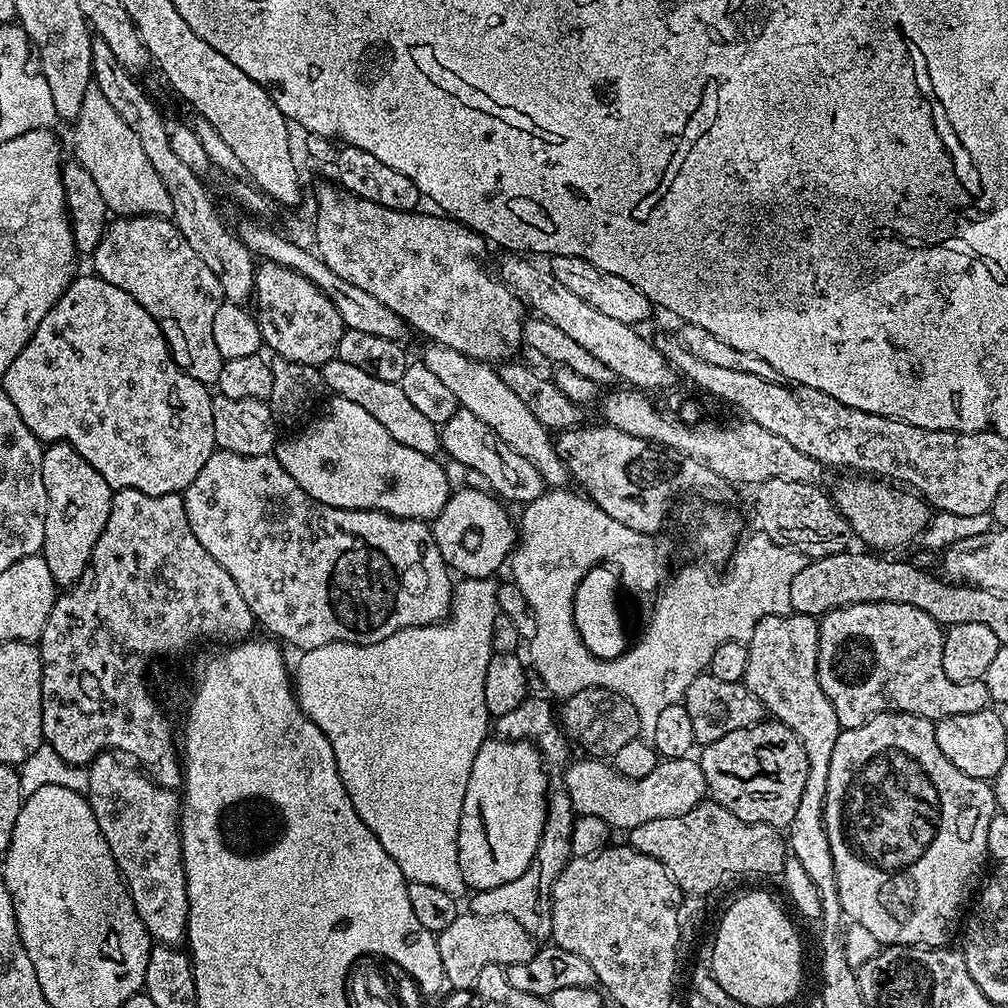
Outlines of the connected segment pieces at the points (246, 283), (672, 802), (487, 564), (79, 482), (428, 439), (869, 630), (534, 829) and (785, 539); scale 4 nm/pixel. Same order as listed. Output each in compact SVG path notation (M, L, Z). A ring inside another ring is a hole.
M99 38L92 41L92 83L96 84L107 101L117 114L122 116L127 126L134 130L138 140L142 144L143 153L150 158L150 163L154 166L155 173L162 178L162 183L166 186L166 191L170 194L173 212L171 221L176 229L190 242L194 254L206 262L206 267L214 273L214 278L218 278L220 289L224 291L224 299L230 304L243 305L244 299L253 295L256 287L257 261L254 259L251 250L241 242L239 236L231 227L227 228L219 214L216 213L216 206L212 202L208 192L204 189L201 177L190 166L185 166L178 159L178 154L174 154L170 147L168 137L168 124L160 117L160 112L156 109L151 98L136 85L137 77L133 73L127 72L114 58L114 53L106 42Z
M583 758L569 763L563 769L562 786L570 794L570 802L580 816L602 818L614 830L631 830L642 822L654 822L654 818L670 818L674 814L686 814L694 806L705 803L709 795L708 783L695 759L661 759L646 778L631 780L600 758Z
M461 486L449 495L440 515L430 524L449 569L460 571L459 575L469 580L487 580L495 577L503 564L505 567L518 543L518 528L503 507L507 508L484 488Z
M63 442L47 445L42 451L42 486L46 486L46 534L42 555L54 582L64 590L76 583L92 559L92 551L110 518L113 488L106 478Z
M337 359L322 365L320 377L332 396L341 396L362 406L362 410L367 410L388 431L394 442L402 442L402 446L410 446L410 450L418 450L418 454L430 457L435 457L441 451L440 428L406 398L399 384L382 382L382 378L374 378L374 374L366 374L366 370Z
M898 602L851 604L825 612L818 623L818 680L838 714L841 729L862 726L879 712L909 712L935 722L954 714L974 714L989 707L983 679L959 684L947 678L940 661L945 629L937 620L930 618L926 610Z
M489 738L484 741L484 745L478 750L478 754L474 754L474 766L470 766L470 778L466 782L466 798L462 802L462 818L458 826L458 866L462 866L462 878L469 889L476 892L485 892L491 888L502 886L506 882L514 882L514 878L521 876L530 866L530 862L538 850L538 842L542 838L544 823L550 819L550 805L548 802L550 783L548 784L548 776L544 773L544 767L546 767L544 757L536 749L535 744L527 740Z
M782 478L767 480L766 483L759 485L756 492L756 520L759 531L764 532L773 540L774 543L795 546L808 558L817 556L829 556L845 551L850 542L853 543L854 537L852 528L846 522L844 515L836 509L832 503L832 497L827 491L823 492L823 487L815 484L803 484L802 482L786 482Z

